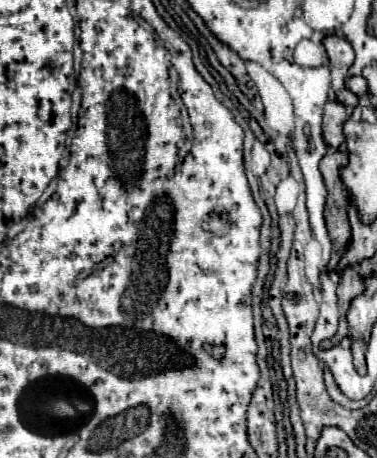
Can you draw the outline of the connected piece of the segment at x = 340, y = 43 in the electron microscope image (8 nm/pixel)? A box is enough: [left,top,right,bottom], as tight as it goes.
[323,36,358,107]

